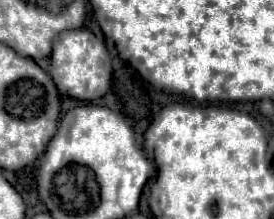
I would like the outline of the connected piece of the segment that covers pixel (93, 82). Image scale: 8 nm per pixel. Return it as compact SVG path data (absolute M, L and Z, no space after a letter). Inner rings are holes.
M87 28L61 32L57 40L53 42L49 74L53 76L57 90L63 96L71 96L77 100L87 100L87 102L101 98L109 90L109 82L111 82L111 58L105 48L105 42L99 40Z

